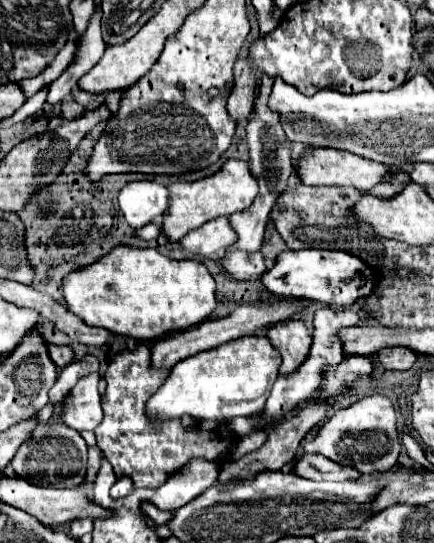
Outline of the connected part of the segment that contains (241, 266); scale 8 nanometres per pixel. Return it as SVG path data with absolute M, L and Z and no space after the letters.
M246 250L224 252L220 262L230 276L250 276L250 282L258 280L262 272L266 272L264 256L260 252L246 252Z

